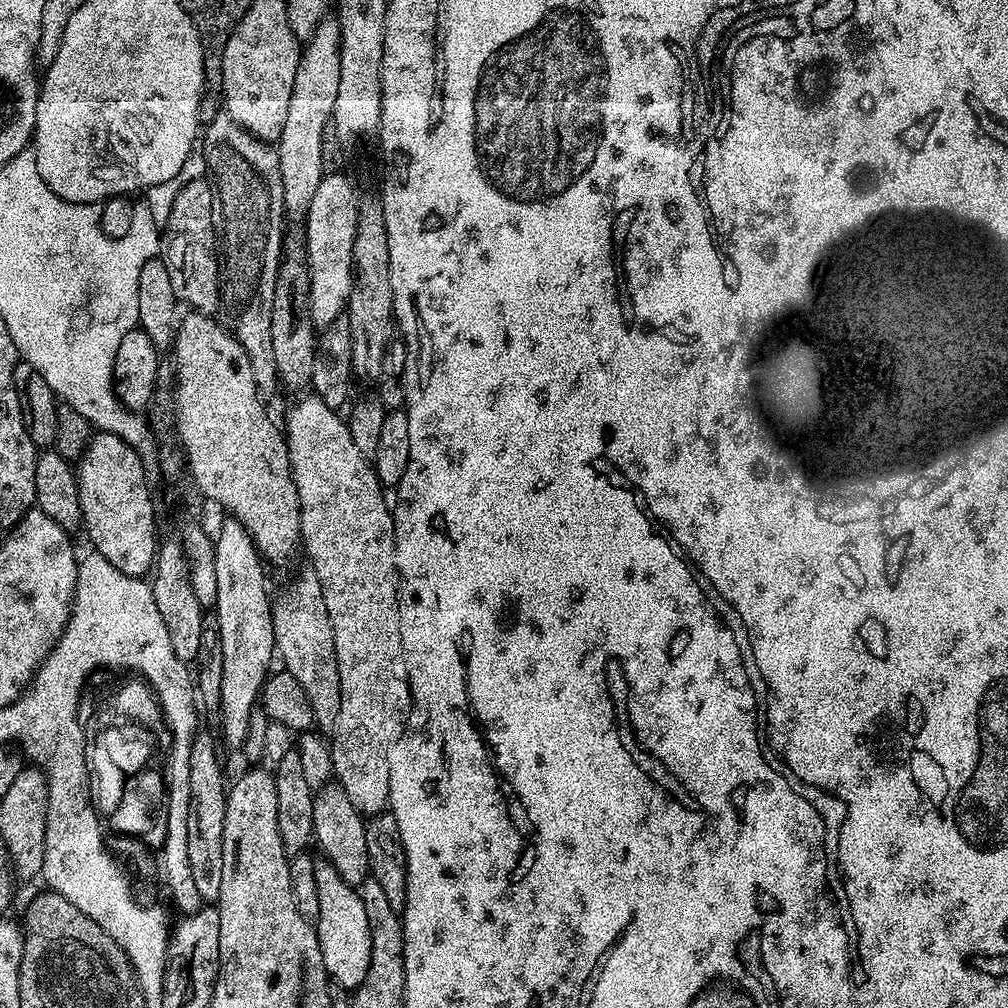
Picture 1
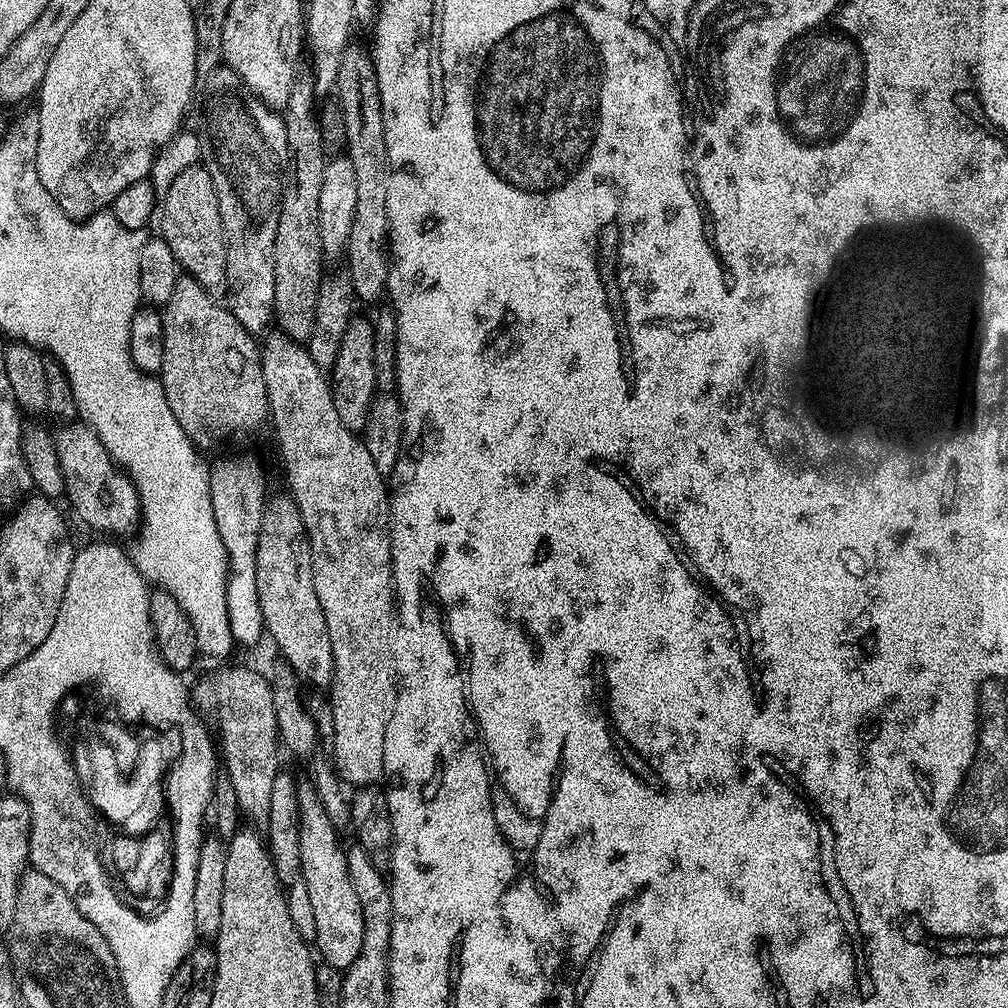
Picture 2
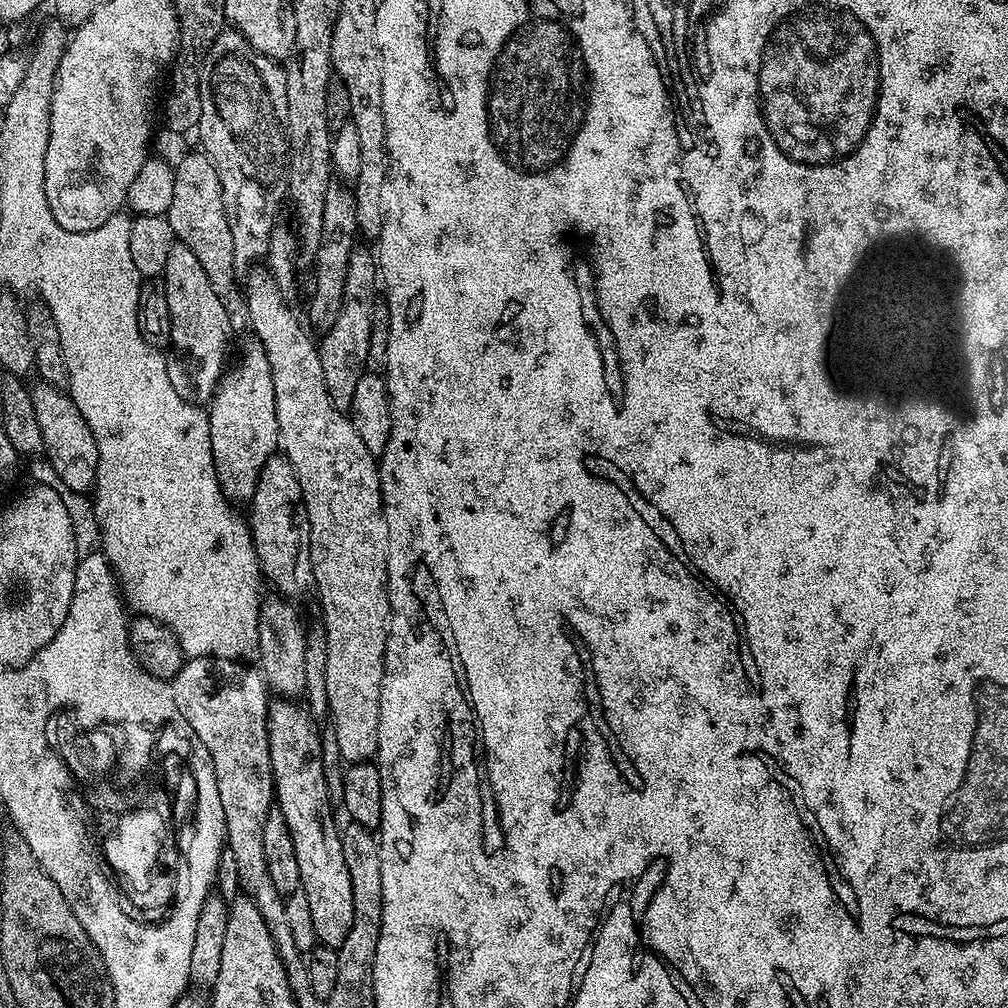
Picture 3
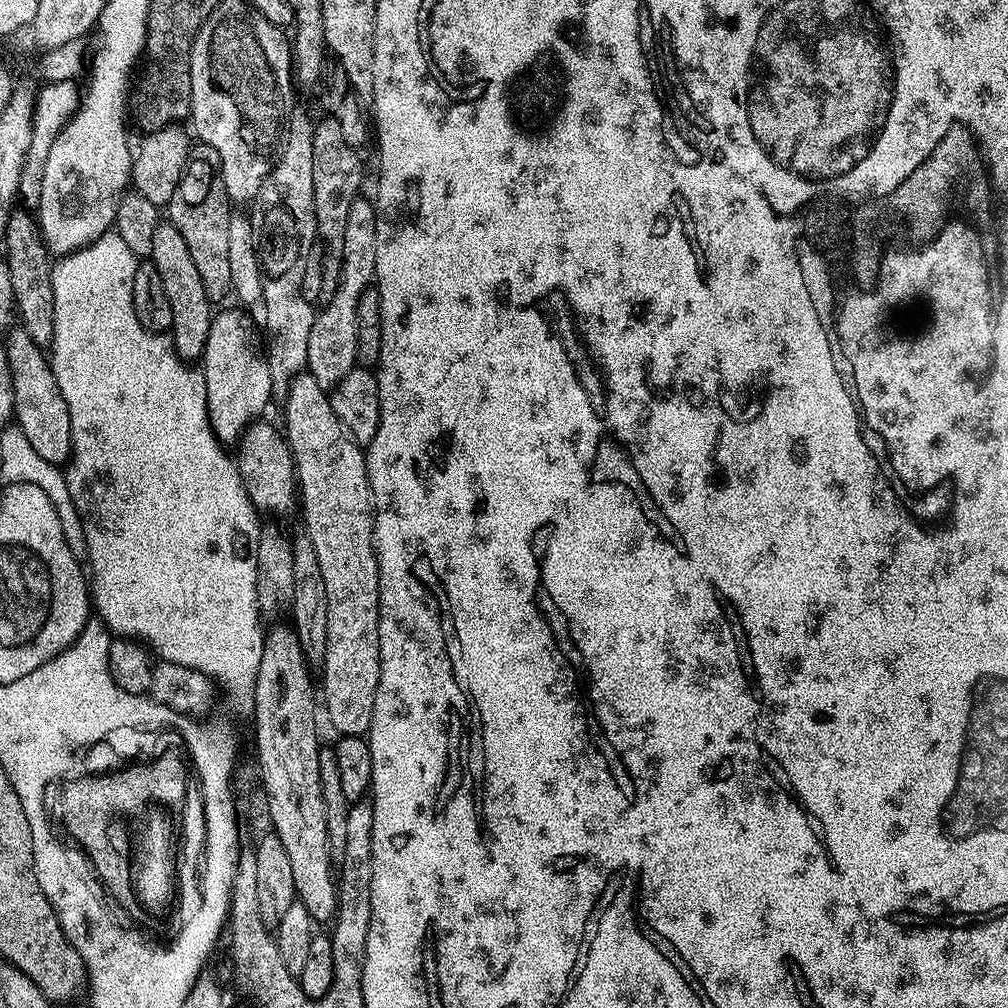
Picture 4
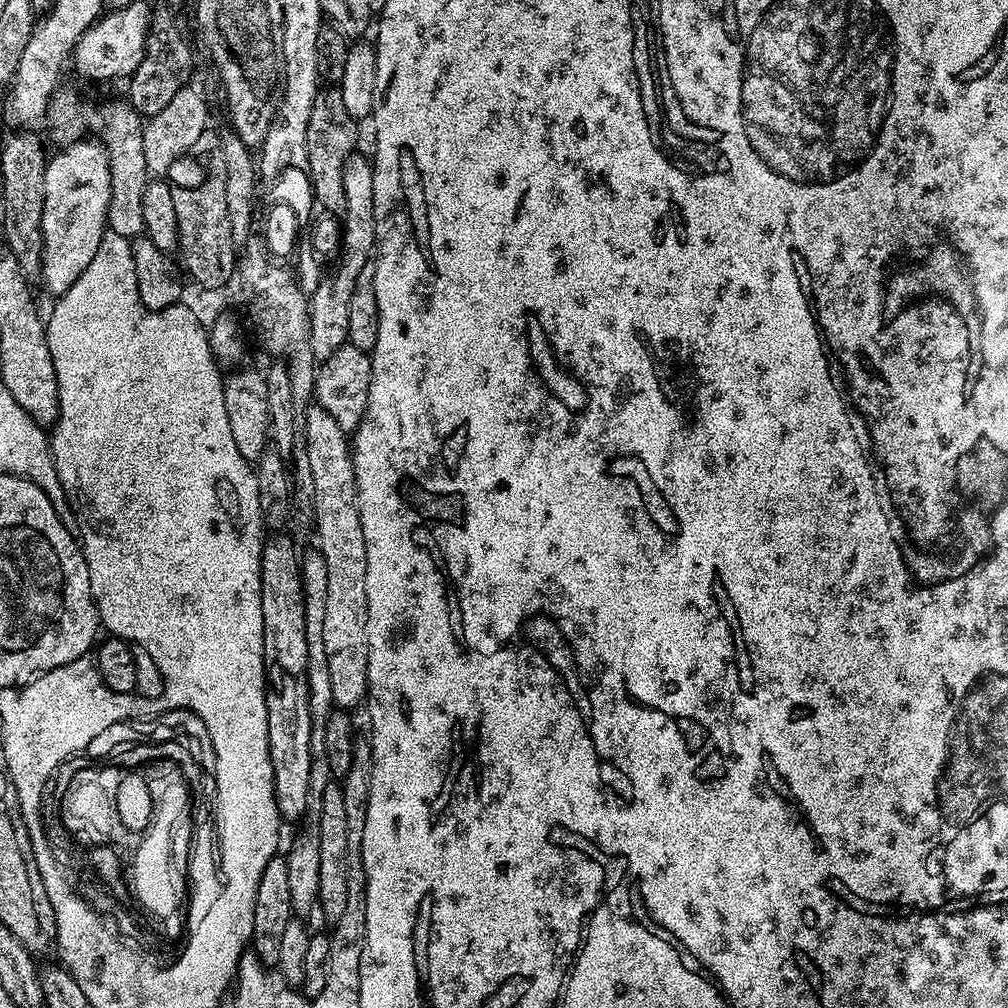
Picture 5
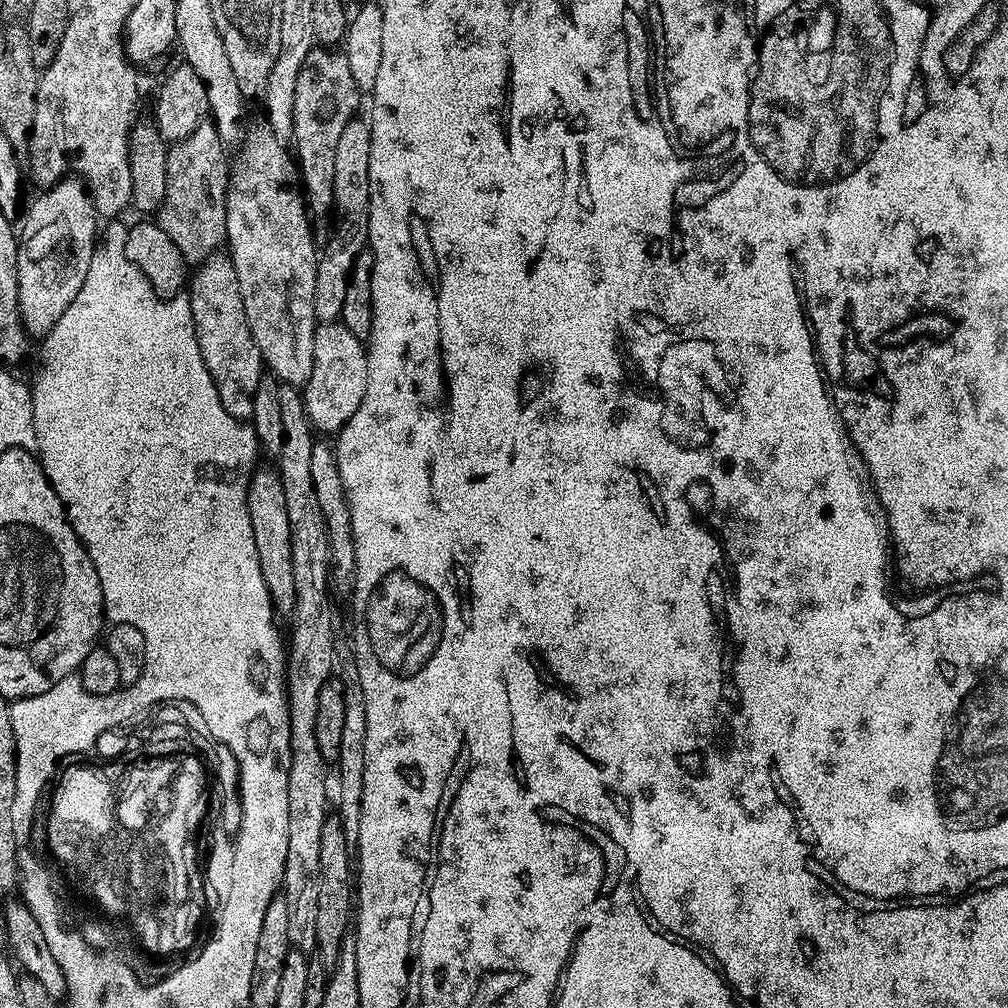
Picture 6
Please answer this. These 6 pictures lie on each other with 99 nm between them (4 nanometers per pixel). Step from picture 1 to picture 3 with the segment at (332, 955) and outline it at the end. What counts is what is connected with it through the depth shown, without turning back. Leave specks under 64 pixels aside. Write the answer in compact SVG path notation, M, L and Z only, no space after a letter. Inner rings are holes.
M276 698L269 703L268 706L268 742L270 746L270 766L272 767L272 790L274 793L275 807L282 810L282 818L286 818L286 826L290 830L290 838L294 842L294 858L298 858L298 874L300 875L300 891L306 894L306 902L310 902L310 919L314 921L314 934L317 941L321 945L335 950L342 949L344 943L349 943L350 937L354 932L354 925L356 922L356 915L354 914L354 894L350 890L350 870L346 870L346 858L342 854L342 842L340 841L341 833L336 832L336 820L332 817L334 805L332 799L328 796L326 790L326 778L324 777L324 763L322 762L322 746L320 745L320 738L322 735L321 729L316 729L317 721L314 719L307 707L298 705L299 703L291 702L286 698Z

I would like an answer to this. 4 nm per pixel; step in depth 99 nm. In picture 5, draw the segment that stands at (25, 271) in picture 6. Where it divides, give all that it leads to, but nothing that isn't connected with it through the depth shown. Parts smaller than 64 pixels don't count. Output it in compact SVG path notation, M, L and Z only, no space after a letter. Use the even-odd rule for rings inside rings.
M85 138L57 152L46 166L46 202L42 206L42 281L52 298L70 290L82 270L90 266L90 258L98 254L112 201L112 171L103 143Z

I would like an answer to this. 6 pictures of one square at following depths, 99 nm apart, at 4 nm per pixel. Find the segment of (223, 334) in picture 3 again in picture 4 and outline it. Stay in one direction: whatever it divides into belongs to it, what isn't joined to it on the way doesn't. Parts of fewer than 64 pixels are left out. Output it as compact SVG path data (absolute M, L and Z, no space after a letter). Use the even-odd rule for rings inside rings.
M161 222L157 226L150 262L156 267L158 274L162 274L162 284L166 286L166 296L172 307L170 335L176 345L176 352L185 361L199 361L204 355L210 322L214 315L214 304L206 294L206 286L202 286L194 254L190 254L190 246L186 246L186 238L182 238L180 229L175 224Z

